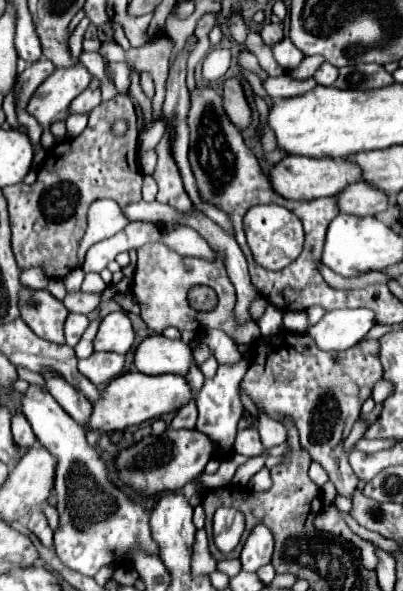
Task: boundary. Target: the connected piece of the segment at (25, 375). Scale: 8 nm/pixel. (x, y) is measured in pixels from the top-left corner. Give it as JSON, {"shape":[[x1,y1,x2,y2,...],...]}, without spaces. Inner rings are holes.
{"shape":[[16,366,16,370,20,379,29,382,30,384,38,384,40,388,44,388,44,390,46,390,46,380,44,380,40,374,32,372,27,368,22,368,21,366]]}

